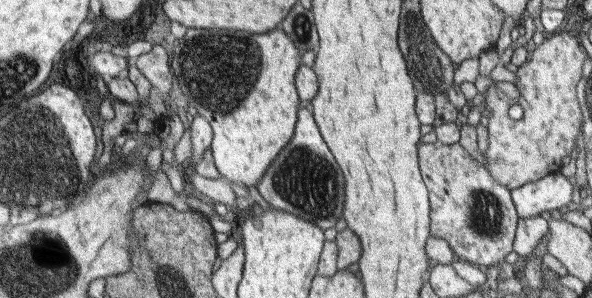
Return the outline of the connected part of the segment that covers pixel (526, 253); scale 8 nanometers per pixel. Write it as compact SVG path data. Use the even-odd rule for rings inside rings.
M541 215L519 218L516 228L513 250L520 256L530 258L536 245L549 234L549 222Z

